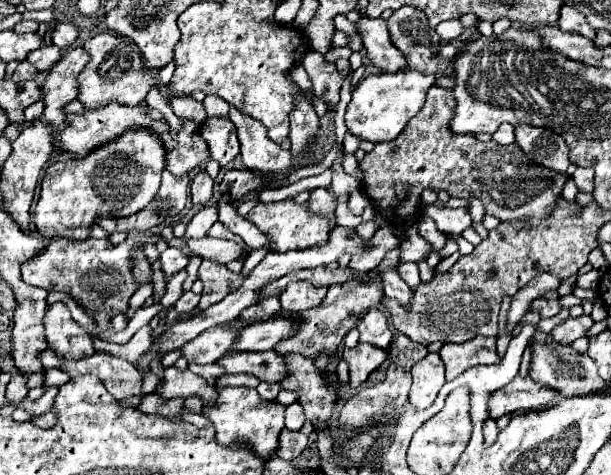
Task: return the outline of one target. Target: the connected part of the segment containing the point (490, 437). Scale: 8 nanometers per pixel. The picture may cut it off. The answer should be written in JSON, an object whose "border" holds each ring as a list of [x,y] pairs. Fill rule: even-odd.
{"border":[[[487,418],[483,424],[483,434],[485,434],[485,446],[491,446],[497,440],[497,424],[493,418]]]}

